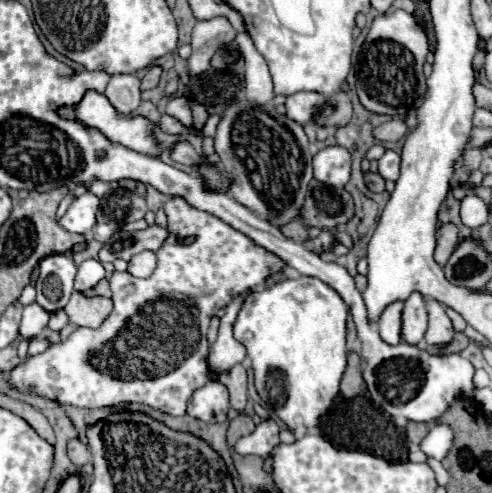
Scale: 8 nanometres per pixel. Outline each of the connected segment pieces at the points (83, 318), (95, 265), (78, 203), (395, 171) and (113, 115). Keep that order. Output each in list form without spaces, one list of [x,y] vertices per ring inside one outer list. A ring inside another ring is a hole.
[[[96,296],[94,300],[78,300],[78,310],[66,310],[68,322],[86,328],[100,328],[100,324],[111,313],[113,303],[110,298]]]
[[[86,260],[78,266],[78,274],[76,274],[76,282],[74,288],[78,292],[86,292],[90,288],[94,288],[100,280],[104,278],[104,268],[98,260]]]
[[[84,192],[82,196],[74,198],[68,212],[62,216],[62,220],[58,224],[68,232],[88,234],[92,230],[92,226],[96,224],[98,208],[100,208],[98,196],[94,196],[92,192]]]
[[[386,150],[378,160],[378,172],[384,180],[396,180],[400,174],[400,154],[396,154],[394,150]]]
[[[88,90],[84,92],[82,100],[72,104],[72,106],[60,106],[58,108],[58,116],[60,118],[66,118],[66,120],[76,120],[76,122],[82,122],[84,126],[88,128],[96,128],[100,130],[112,144],[120,144],[120,146],[126,146],[134,152],[140,152],[140,154],[146,154],[146,156],[152,156],[152,158],[158,158],[162,148],[158,146],[158,140],[154,138],[154,124],[146,118],[146,116],[126,116],[122,112],[118,112],[110,100],[96,92],[96,90]]]

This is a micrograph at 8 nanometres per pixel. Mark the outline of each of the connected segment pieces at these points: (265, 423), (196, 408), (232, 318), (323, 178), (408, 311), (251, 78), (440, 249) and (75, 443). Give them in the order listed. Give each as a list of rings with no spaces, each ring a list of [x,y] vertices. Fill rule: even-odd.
[[[268,418],[268,420],[262,420],[256,430],[244,438],[240,438],[236,442],[236,452],[240,454],[256,454],[256,456],[270,456],[272,450],[280,444],[280,438],[278,438],[278,424]]]
[[[212,380],[192,394],[186,412],[202,422],[224,422],[228,408],[228,390],[222,382]]]
[[[246,294],[236,296],[228,306],[224,316],[220,318],[220,330],[218,330],[218,338],[214,342],[214,348],[208,354],[208,366],[210,366],[210,376],[216,378],[214,370],[220,372],[228,372],[232,366],[240,364],[246,358],[246,348],[234,338],[232,328],[236,322],[236,316],[240,312],[240,304],[244,302]]]
[[[326,146],[324,150],[314,154],[312,164],[314,164],[314,178],[328,186],[344,188],[346,182],[350,180],[352,156],[342,146]]]
[[[412,292],[410,298],[404,302],[402,310],[402,340],[406,344],[416,346],[426,332],[428,316],[426,316],[426,304],[420,292]]]
[[[246,30],[236,36],[236,42],[246,60],[246,96],[260,104],[272,102],[276,94],[274,94],[274,84],[264,56],[260,56]]]
[[[442,224],[438,230],[436,230],[436,252],[434,252],[434,258],[440,266],[444,266],[450,258],[450,254],[454,252],[458,244],[458,228],[454,224]]]
[[[74,438],[74,440],[68,442],[68,456],[70,456],[70,460],[72,460],[78,468],[82,468],[84,464],[90,462],[90,450],[88,450],[86,444],[82,444],[78,438]]]

